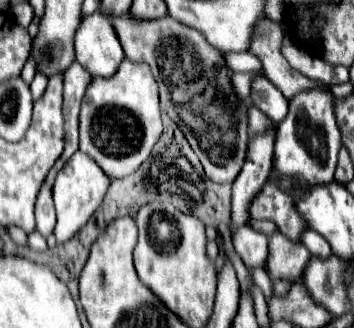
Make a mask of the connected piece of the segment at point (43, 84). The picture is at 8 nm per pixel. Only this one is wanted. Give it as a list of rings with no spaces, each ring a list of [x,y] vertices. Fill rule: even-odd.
[[[37,73],[30,84],[30,90],[32,93],[33,100],[36,101],[44,93],[48,83],[48,78],[41,73]]]

